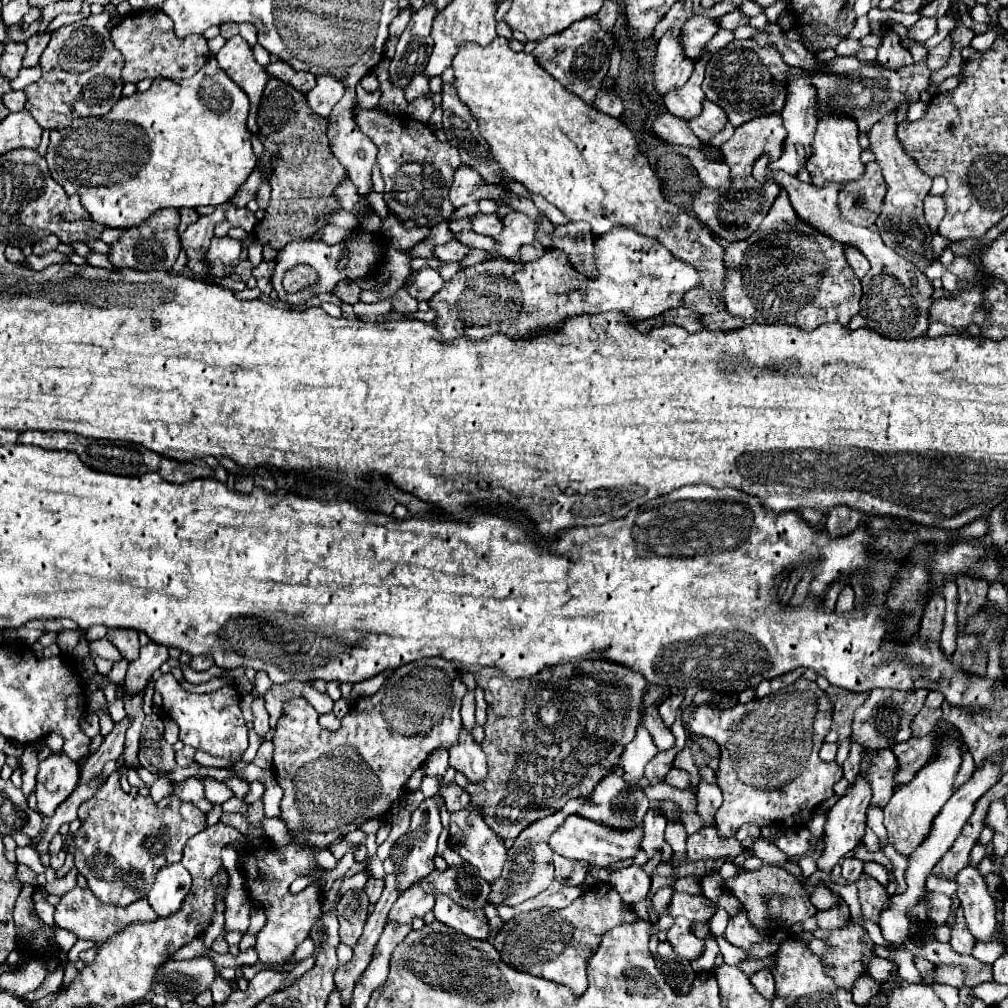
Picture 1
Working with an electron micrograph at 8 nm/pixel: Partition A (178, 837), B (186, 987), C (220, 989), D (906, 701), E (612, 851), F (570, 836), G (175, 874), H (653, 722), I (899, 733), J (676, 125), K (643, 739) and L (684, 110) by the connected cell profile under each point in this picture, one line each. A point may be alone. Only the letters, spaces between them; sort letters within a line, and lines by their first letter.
A
B
C
D I
E F
G
H
J
K
L

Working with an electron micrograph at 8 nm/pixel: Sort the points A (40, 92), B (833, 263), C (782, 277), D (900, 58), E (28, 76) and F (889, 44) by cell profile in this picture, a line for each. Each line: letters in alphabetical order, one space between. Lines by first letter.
A
B C
D F
E

